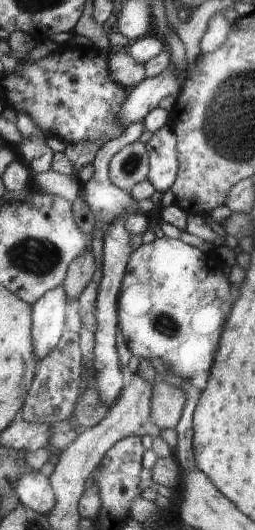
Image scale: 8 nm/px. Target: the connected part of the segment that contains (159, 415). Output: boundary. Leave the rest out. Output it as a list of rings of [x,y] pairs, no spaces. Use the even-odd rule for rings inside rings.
[[[157,380],[152,396],[152,421],[162,430],[176,429],[186,407],[184,391],[175,385]]]

